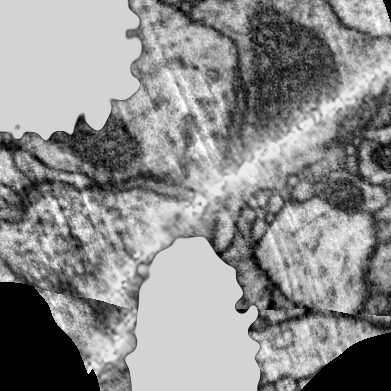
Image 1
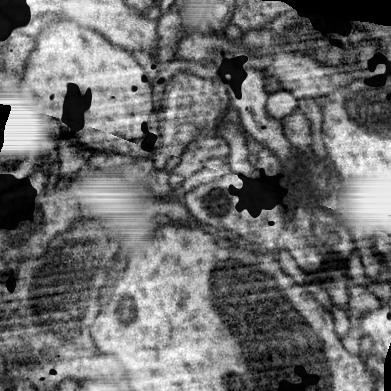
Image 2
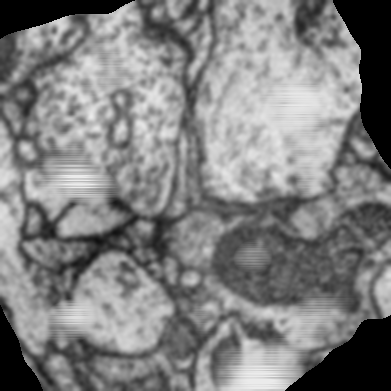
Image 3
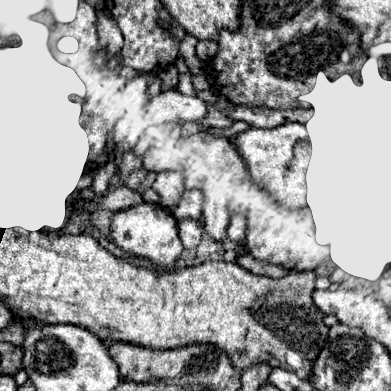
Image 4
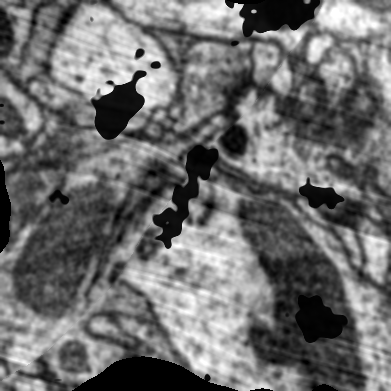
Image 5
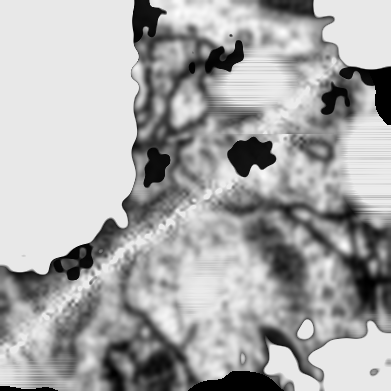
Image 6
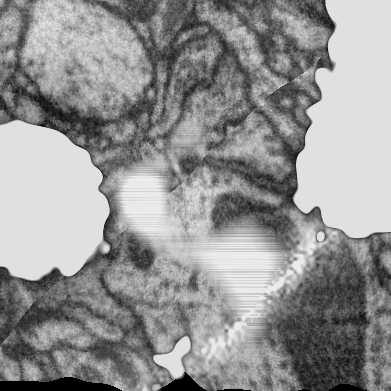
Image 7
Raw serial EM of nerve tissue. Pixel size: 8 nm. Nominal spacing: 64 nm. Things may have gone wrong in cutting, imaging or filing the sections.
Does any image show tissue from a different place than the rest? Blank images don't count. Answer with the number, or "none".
4

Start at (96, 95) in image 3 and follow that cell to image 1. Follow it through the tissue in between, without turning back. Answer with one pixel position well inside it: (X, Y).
(131, 236)

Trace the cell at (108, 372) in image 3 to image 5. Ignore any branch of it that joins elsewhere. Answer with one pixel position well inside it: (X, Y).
(47, 17)

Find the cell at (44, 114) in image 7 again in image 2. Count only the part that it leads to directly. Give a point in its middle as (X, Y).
(48, 144)

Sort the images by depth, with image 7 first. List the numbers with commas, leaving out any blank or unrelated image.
7, 2, 5, 1, 6, 3

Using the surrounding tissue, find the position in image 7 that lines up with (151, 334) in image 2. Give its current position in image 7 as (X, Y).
(170, 280)

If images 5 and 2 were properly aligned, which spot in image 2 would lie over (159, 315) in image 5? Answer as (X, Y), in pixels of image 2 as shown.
(140, 382)

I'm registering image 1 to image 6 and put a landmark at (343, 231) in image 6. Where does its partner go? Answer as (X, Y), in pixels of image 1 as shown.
(26, 168)

